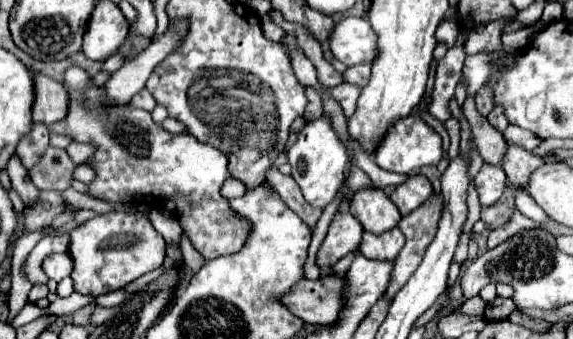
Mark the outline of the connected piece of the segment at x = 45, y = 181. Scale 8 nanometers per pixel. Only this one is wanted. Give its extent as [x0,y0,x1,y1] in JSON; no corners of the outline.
[31,146,77,192]

